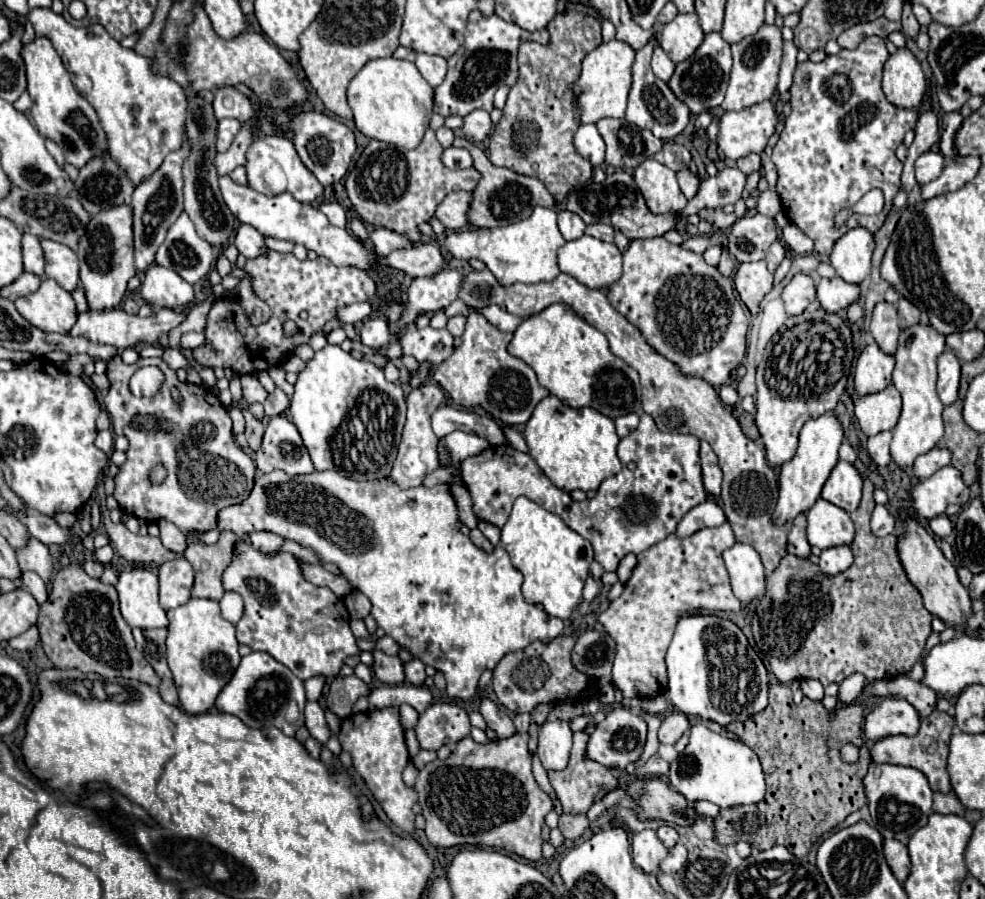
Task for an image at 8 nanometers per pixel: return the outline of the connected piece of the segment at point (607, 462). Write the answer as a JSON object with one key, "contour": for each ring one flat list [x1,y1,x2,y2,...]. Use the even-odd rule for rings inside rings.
{"contour":[[549,395,535,407,523,435,533,461,541,467,549,481,565,493,575,489,595,491,607,477,621,471,621,461,617,457,619,437,615,433,615,425,609,417,591,407,573,409,555,395]]}

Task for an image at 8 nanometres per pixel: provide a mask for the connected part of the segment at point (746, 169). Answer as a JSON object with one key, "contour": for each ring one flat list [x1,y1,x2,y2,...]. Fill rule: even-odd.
{"contour":[[749,153,747,157,737,159,737,167,747,176,754,172,759,172,761,168,761,158,759,154]]}

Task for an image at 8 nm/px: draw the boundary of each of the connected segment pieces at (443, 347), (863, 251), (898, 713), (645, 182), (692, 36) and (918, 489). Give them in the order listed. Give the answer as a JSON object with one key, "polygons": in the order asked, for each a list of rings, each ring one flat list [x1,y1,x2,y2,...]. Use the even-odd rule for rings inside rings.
{"polygons":[[[415,323,405,325,397,335,403,355,413,355,419,363,427,361,433,367,441,365,453,353,453,335,447,329,417,329]],[[851,229,835,243,831,265,845,283,861,285,871,273,873,247,873,235,867,229]],[[887,697,879,707,875,707,863,725,865,739,879,741,891,735,913,737,919,731,919,715,905,699]],[[645,159,633,173,637,187,641,189,651,213,677,213,687,205,687,197,681,193,677,173,661,165,655,159]],[[685,13,677,15,671,23,663,27,659,35,659,45,671,57,673,63,681,63,697,51,703,37,705,33,699,25,697,13]],[[947,465,929,479,917,483,911,489,911,501,917,517,933,519,945,513,949,503,965,505,969,501,969,487,963,483,961,471]]]}

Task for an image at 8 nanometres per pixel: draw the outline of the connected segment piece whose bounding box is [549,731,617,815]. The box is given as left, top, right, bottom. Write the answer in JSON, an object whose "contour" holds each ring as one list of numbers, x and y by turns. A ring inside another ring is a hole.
{"contour":[[583,731,575,733,575,737,573,737,573,751,571,751,571,759,569,759,567,769,563,769,563,771,551,771,551,777,549,777,551,785,557,791,557,797,561,799,563,811,565,813,573,813,573,815,587,813,589,807,591,807,591,803,593,803,593,797,595,797,595,793,599,789,613,791,617,787,617,779,613,777,613,773,607,767,603,767,603,765,599,765,599,763,595,763,595,761,591,761,587,757,585,745,587,745,587,735]]}

